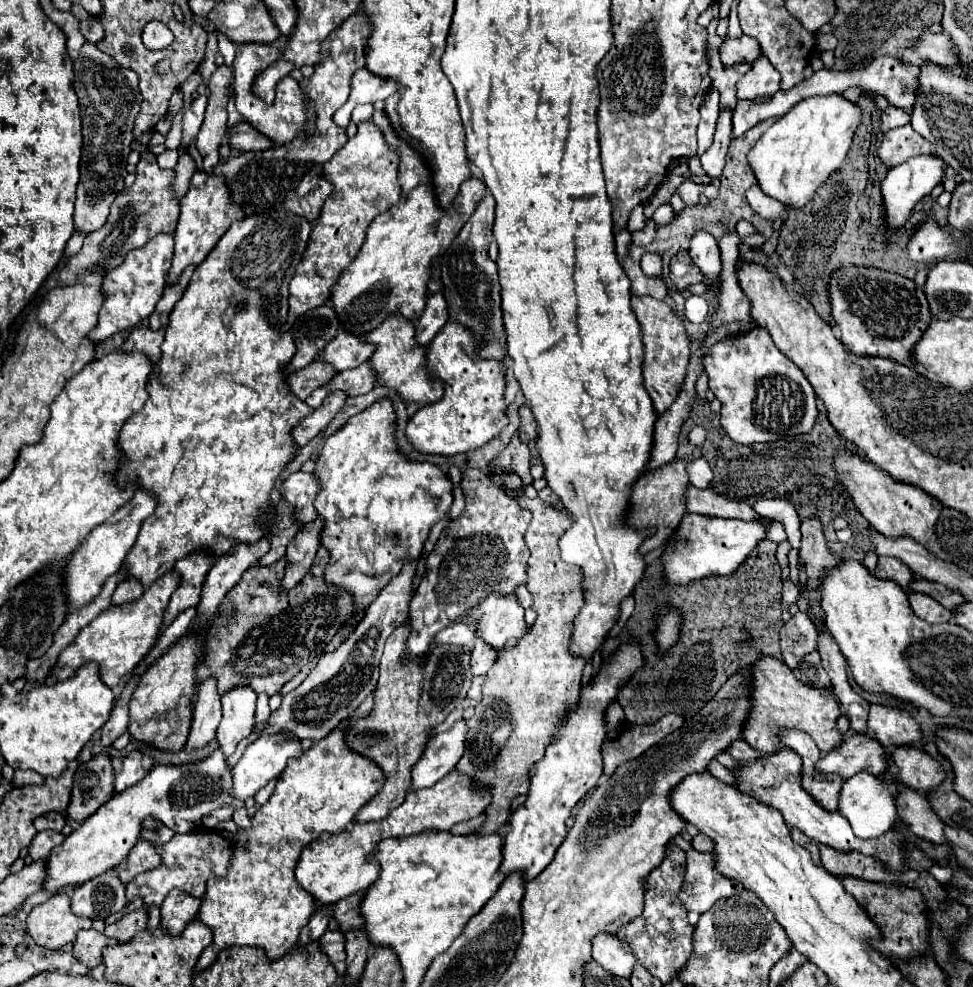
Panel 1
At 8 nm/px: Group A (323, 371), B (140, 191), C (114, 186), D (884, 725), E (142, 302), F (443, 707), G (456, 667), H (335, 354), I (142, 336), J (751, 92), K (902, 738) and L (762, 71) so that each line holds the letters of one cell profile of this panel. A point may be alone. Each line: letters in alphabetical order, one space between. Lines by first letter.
A
B
C
D K
E
F G
H
I
J L

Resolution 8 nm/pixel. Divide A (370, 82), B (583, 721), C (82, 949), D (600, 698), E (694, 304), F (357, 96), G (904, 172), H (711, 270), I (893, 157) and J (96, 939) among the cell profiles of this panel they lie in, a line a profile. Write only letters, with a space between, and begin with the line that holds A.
A F
B D
C J
E
G
H
I

